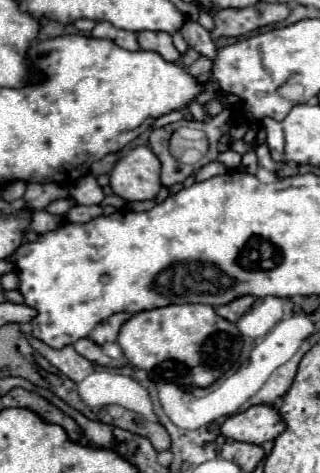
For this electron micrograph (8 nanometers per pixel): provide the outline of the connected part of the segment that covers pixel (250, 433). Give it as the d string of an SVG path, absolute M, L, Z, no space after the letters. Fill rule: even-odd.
M253 405L243 413L231 415L221 425L223 437L241 443L255 443L255 445L273 441L283 431L285 431L285 423L271 405Z

